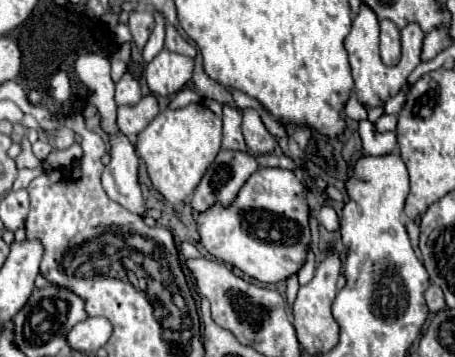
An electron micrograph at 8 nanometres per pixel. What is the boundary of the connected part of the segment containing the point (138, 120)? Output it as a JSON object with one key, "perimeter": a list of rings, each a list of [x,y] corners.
{"perimeter":[[[145,95],[139,103],[135,105],[123,105],[117,111],[117,123],[119,129],[125,135],[137,135],[143,127],[147,127],[155,115],[159,113],[159,101],[155,95]]]}

